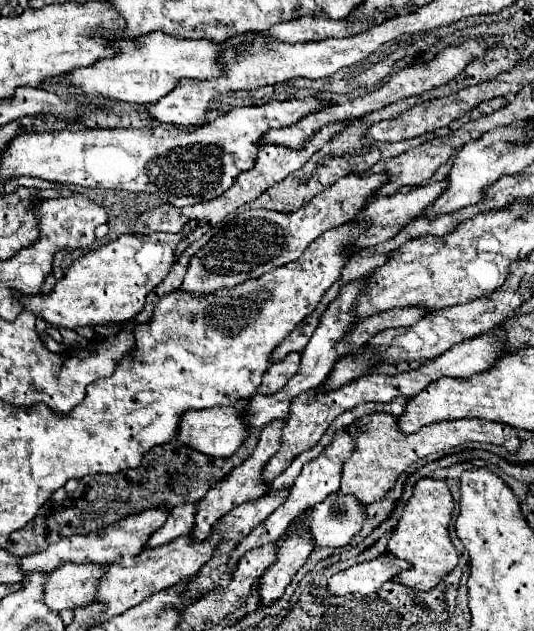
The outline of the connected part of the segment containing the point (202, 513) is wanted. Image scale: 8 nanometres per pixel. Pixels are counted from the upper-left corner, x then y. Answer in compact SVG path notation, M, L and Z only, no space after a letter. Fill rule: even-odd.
M277 420L275 424L267 424L261 434L259 434L259 442L257 442L257 448L253 450L253 454L237 468L233 468L233 472L219 480L215 486L209 488L209 492L205 494L205 498L201 498L197 502L197 512L195 512L195 524L193 524L193 540L201 542L205 540L209 534L211 534L211 526L223 518L227 512L231 512L235 506L239 504L245 504L249 500L257 500L261 494L265 494L265 488L267 484L261 484L261 468L265 466L265 460L269 460L273 456L273 452L277 452L279 448L279 442L281 442L281 430L283 430L283 422L285 420Z

